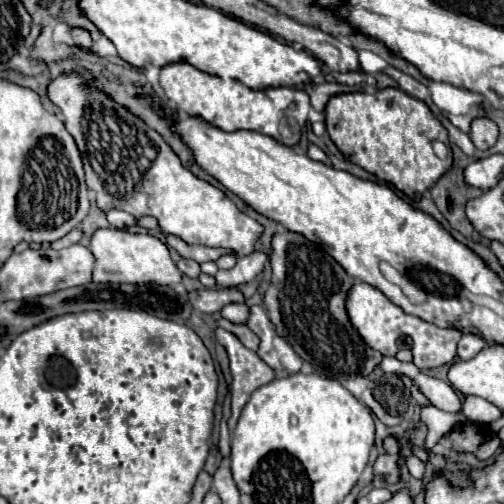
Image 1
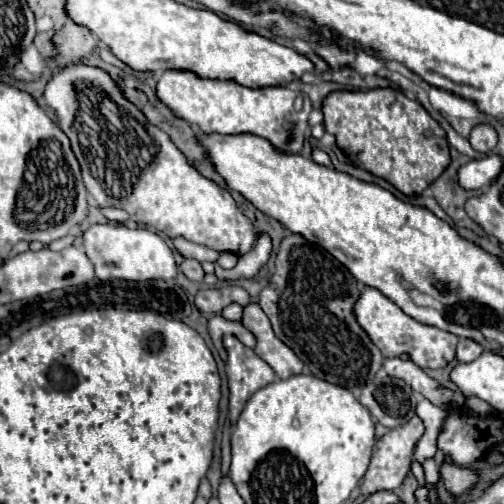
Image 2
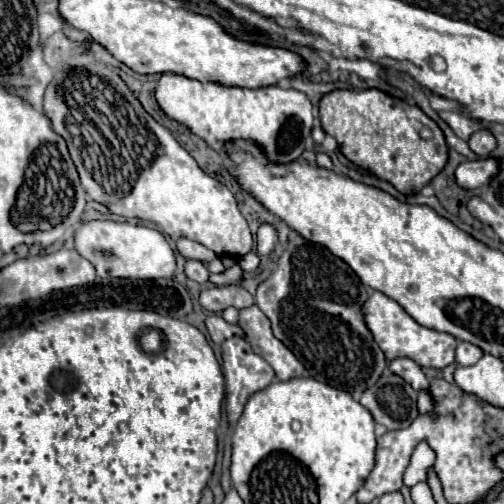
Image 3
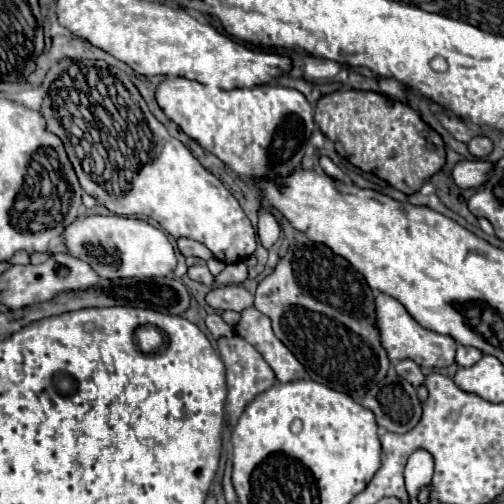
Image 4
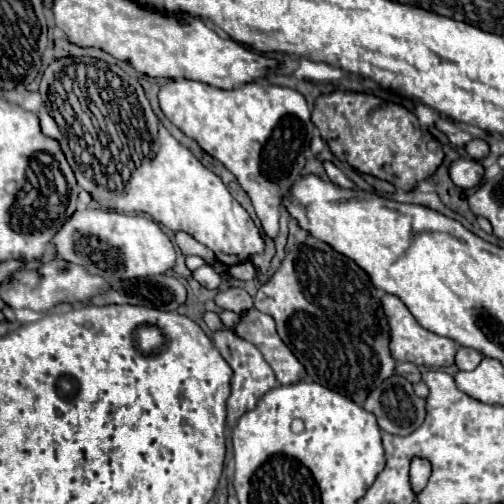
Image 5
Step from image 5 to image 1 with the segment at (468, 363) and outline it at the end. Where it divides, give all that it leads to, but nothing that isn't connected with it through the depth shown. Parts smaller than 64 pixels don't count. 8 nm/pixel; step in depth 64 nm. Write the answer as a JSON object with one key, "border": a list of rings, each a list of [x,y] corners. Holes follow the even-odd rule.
{"border":[[[464,334],[458,342],[458,358],[460,360],[470,360],[474,358],[482,348],[486,346],[486,342],[478,336],[478,334]]]}

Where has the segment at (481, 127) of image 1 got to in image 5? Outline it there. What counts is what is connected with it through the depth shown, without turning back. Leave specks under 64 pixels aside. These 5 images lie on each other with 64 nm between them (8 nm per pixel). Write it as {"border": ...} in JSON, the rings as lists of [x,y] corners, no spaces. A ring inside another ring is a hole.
{"border":[[[478,138],[476,140],[470,140],[466,144],[466,152],[468,152],[468,156],[472,160],[482,160],[482,158],[488,156],[488,144],[484,140],[478,140]]]}

